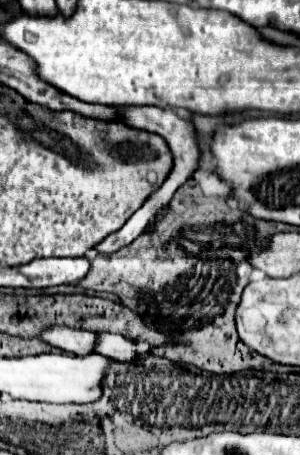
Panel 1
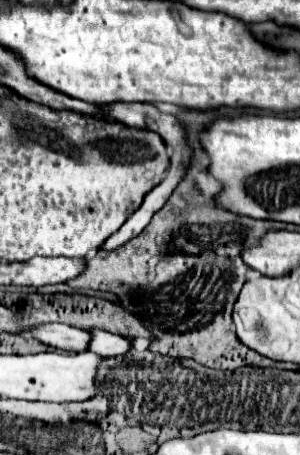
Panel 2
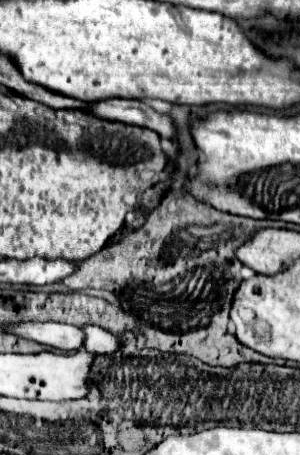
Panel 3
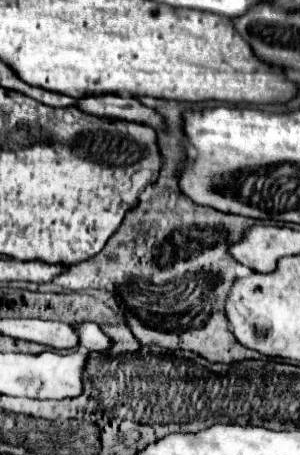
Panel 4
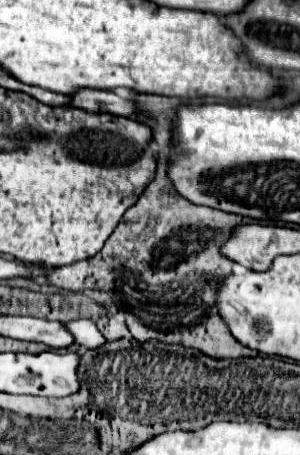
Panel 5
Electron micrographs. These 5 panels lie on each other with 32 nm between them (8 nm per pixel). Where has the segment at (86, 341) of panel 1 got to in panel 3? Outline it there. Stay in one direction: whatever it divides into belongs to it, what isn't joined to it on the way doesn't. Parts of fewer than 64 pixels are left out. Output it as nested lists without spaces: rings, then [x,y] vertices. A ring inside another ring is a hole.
[[[20,322],[20,324],[4,324],[2,330],[6,334],[16,334],[26,340],[34,340],[38,344],[46,344],[58,350],[78,350],[82,346],[82,330],[62,322]]]

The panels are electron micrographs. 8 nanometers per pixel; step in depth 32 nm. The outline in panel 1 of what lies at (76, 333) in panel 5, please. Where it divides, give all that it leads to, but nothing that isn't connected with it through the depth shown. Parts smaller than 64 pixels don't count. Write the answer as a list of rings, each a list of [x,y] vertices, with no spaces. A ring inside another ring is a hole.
[[[98,332],[98,340],[94,344],[94,352],[100,352],[102,356],[108,356],[108,358],[114,358],[114,360],[122,360],[122,362],[136,360],[134,340],[124,338],[120,334]]]

